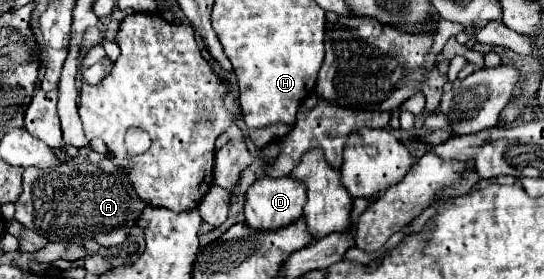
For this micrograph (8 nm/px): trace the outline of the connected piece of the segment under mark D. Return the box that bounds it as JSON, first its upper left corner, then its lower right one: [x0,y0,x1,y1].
[245,177,307,231]

